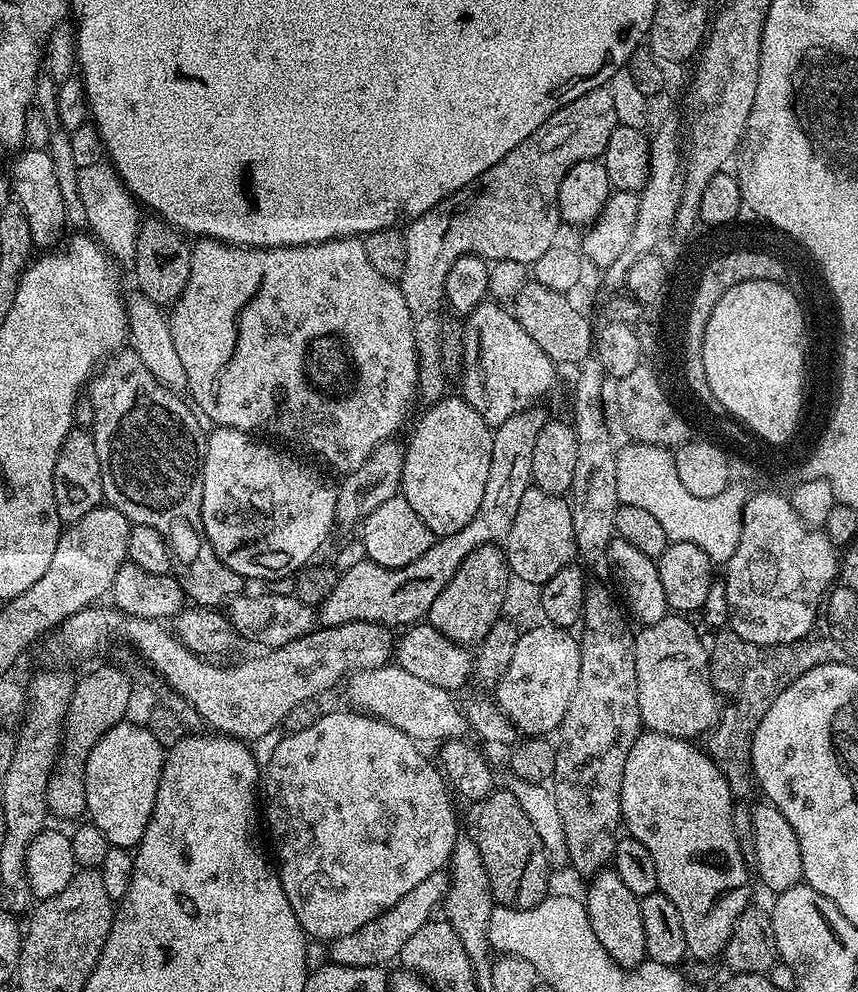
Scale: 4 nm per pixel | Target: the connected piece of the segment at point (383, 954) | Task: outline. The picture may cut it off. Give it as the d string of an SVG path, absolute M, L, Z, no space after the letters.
M445 871L435 872L426 878L425 882L418 882L413 890L410 890L405 897L400 898L390 910L384 911L378 918L371 919L365 926L360 926L351 934L343 935L342 938L331 941L328 954L333 963L352 967L382 966L386 961L397 959L406 944L407 939L420 930L427 920L433 917L432 910L443 901L445 893L448 892L448 875Z

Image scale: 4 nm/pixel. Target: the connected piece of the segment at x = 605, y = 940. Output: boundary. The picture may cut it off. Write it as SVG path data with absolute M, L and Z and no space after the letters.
M615 870L597 872L591 877L590 883L586 905L594 934L622 968L635 969L646 956L640 897L630 894L630 889L623 884L622 878L618 878Z

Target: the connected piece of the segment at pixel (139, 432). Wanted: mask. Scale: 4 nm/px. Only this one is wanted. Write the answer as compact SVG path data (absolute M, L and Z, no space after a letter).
M121 350L115 353L91 377L91 388L92 404L96 407L94 435L98 462L102 466L104 500L111 507L117 508L132 524L150 526L164 533L168 549L172 552L180 585L183 586L187 599L193 605L215 609L227 605L235 596L245 591L246 580L220 561L218 554L214 554L214 546L210 546L204 533L200 503L208 437L206 428L200 425L201 417L187 399L183 400L183 395L177 394L159 381L133 350Z

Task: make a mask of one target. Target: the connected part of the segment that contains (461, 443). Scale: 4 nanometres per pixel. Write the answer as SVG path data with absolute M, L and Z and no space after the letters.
M445 395L437 404L423 409L424 417L417 422L404 449L400 492L406 502L414 506L414 514L426 522L436 538L454 534L472 521L474 514L478 514L478 506L482 506L482 494L486 494L486 478L490 478L493 429L472 409L467 400L456 396Z

